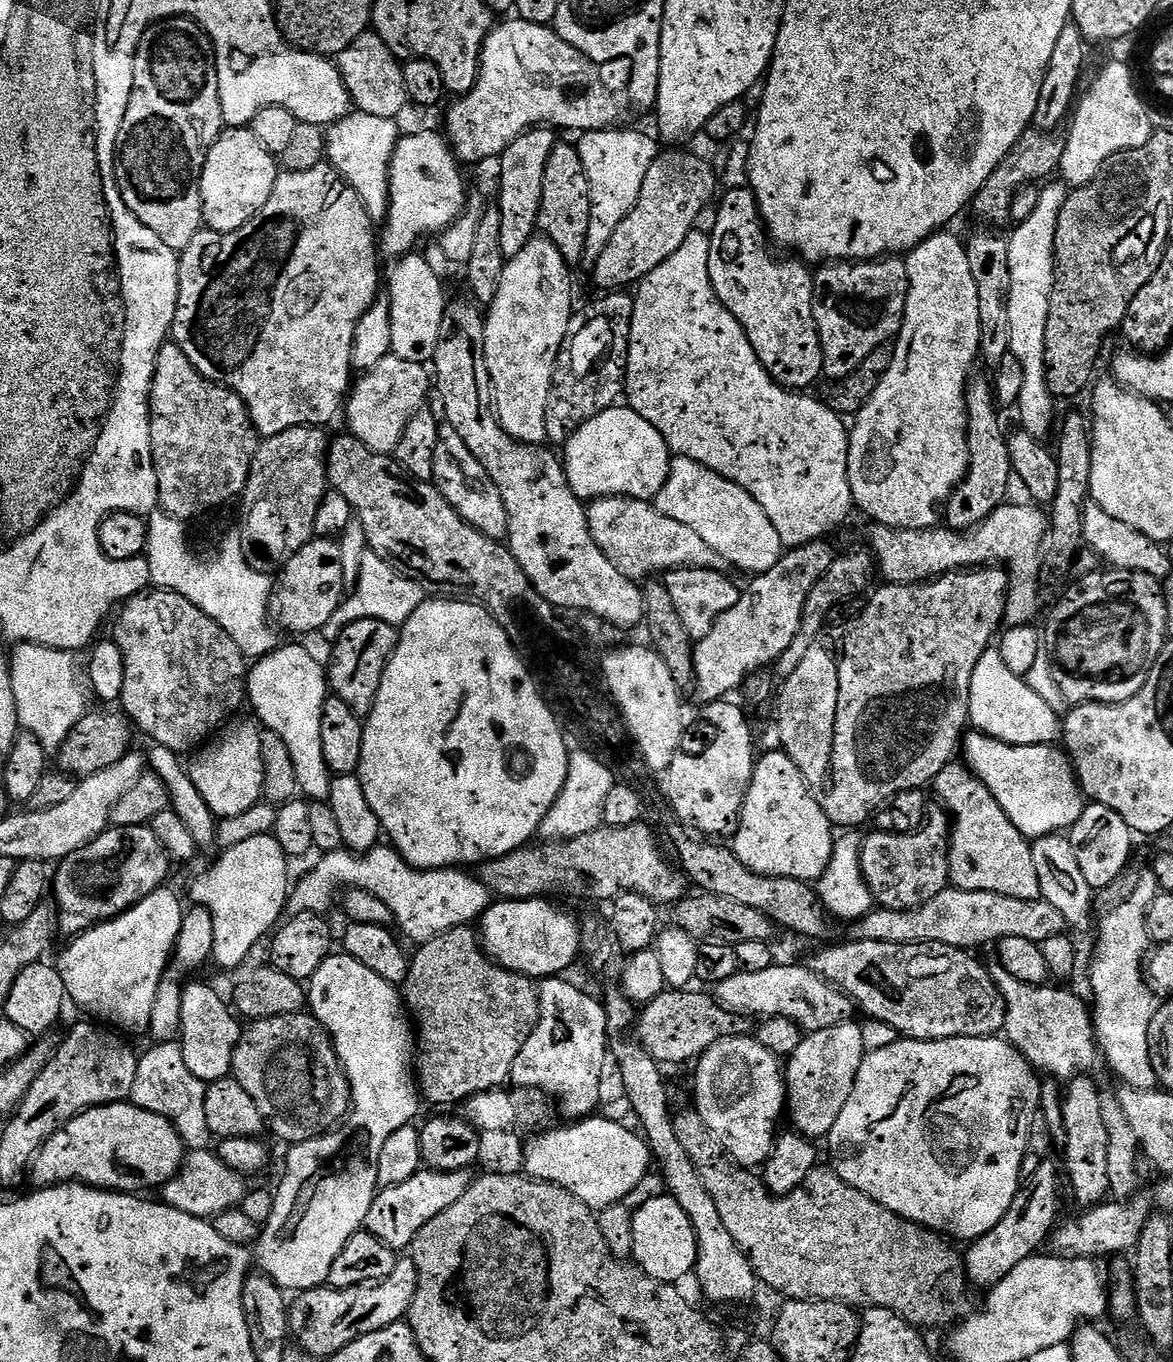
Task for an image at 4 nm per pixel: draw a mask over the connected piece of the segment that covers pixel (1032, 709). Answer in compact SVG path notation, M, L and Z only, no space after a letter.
M989 650L978 658L974 678L970 678L968 719L977 732L1014 746L1055 745L1062 736L1062 720L1027 684L1025 677L1014 674L1002 662L998 650Z

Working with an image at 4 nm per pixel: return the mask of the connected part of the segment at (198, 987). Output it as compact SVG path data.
M188 982L183 985L181 1028L178 1040L184 1047L186 1066L189 1067L190 1073L194 1074L194 1077L204 1081L207 1085L216 1080L228 1078L241 1031L241 1021L234 1015L233 1009L226 1003L225 997L223 1000L214 989L207 988L204 984Z

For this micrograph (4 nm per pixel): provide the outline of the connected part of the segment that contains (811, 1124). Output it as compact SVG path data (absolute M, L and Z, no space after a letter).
M859 1023L839 1024L805 1035L798 1050L794 1050L794 1054L786 1060L786 1116L792 1119L791 1127L795 1131L809 1138L824 1138L830 1130L834 1130L834 1122L838 1122L838 1114L842 1114L842 1106L846 1106L846 1098L850 1098L850 1090L854 1090L854 1082L865 1055Z

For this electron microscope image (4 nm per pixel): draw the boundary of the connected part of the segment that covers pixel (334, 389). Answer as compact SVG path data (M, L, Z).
M323 163L314 170L281 171L277 175L274 190L266 206L262 206L262 210L258 210L258 214L254 214L254 218L250 218L246 226L225 233L211 230L201 231L200 235L194 238L194 242L190 242L190 246L186 246L186 250L179 253L180 289L170 333L171 339L183 350L186 358L190 358L192 365L205 378L213 380L215 384L222 384L240 395L242 402L246 402L252 424L261 437L267 438L274 434L282 434L282 430L291 428L328 426L328 423L339 412L341 415L350 391L350 381L354 376L352 347L358 330L358 322L362 322L362 318L371 310L382 292L382 282L380 286L382 256L378 251L377 229L375 232L372 228L375 228L374 222L360 195L340 177L340 173L335 168Z

